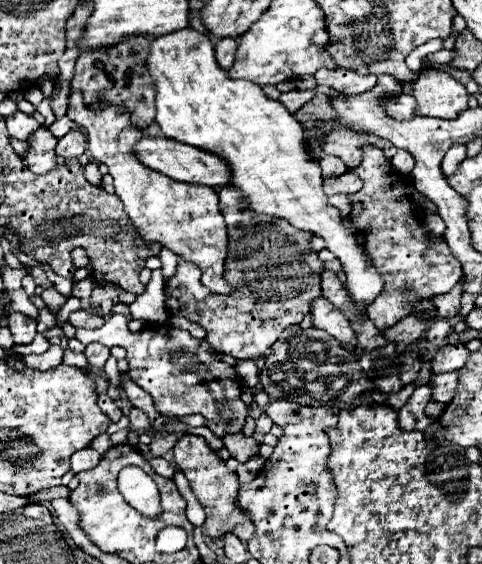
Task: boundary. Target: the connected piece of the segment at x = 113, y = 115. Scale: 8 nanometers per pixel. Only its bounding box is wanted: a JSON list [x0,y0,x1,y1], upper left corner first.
[68,92,232,294]

